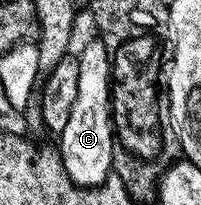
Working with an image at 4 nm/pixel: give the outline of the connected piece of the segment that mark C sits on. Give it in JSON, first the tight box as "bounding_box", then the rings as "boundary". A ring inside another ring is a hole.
{"bounding_box":[59,42,115,188],"boundary":[[[94,42],[86,46],[77,56],[79,62],[79,94],[75,94],[75,106],[67,126],[59,134],[59,151],[67,174],[74,184],[83,188],[96,188],[111,174],[114,167],[113,149],[115,133],[111,119],[111,81],[109,79],[109,57],[105,45]]]}

